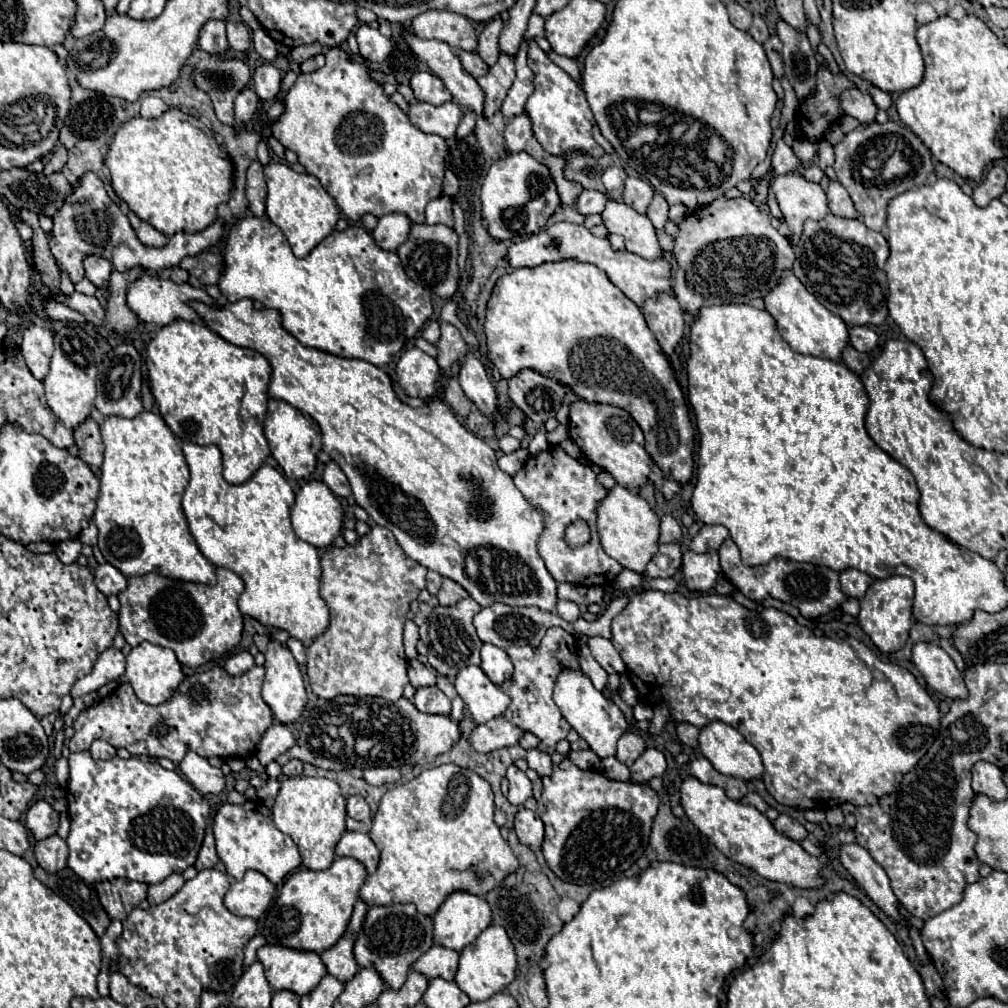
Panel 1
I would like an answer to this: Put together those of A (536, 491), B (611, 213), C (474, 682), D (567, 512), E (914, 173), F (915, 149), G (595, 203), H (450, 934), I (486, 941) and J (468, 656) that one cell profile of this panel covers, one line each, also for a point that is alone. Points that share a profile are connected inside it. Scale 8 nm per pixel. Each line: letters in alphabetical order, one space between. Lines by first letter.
A D
B
C
E F
G
H
I
J

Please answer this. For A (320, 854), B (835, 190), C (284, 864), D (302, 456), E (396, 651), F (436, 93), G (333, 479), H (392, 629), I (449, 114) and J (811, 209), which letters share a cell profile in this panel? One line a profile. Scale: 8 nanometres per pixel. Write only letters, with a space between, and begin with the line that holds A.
A
B
C
D
E H
F
G
I
J

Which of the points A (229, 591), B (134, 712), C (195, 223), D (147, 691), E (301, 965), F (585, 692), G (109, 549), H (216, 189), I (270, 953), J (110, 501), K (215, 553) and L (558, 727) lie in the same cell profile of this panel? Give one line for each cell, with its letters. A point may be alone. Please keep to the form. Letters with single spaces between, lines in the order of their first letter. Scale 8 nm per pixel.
A
B
C H
D
E I
F
G J
K
L

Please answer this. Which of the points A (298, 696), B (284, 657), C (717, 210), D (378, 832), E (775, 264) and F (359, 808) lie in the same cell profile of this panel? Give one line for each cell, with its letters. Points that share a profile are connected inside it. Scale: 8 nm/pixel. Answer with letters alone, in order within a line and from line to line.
A B
C E
D
F

